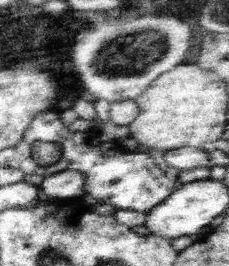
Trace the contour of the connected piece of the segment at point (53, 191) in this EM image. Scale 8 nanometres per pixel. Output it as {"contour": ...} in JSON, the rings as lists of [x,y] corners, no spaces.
{"contour":[[[74,170],[49,175],[39,185],[42,196],[48,199],[73,199],[83,197],[83,177]]]}

